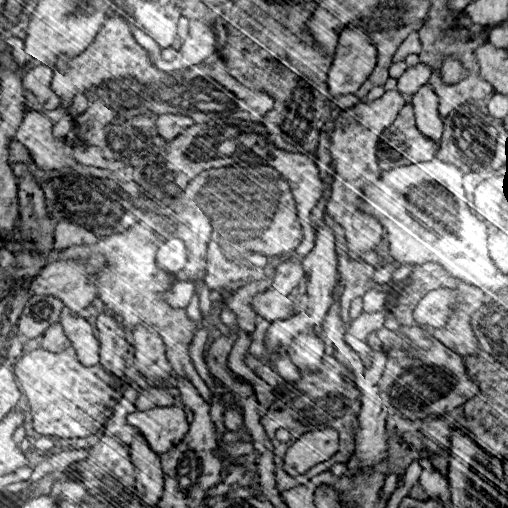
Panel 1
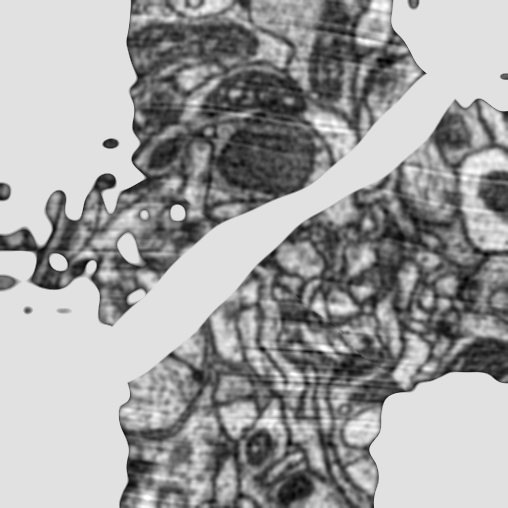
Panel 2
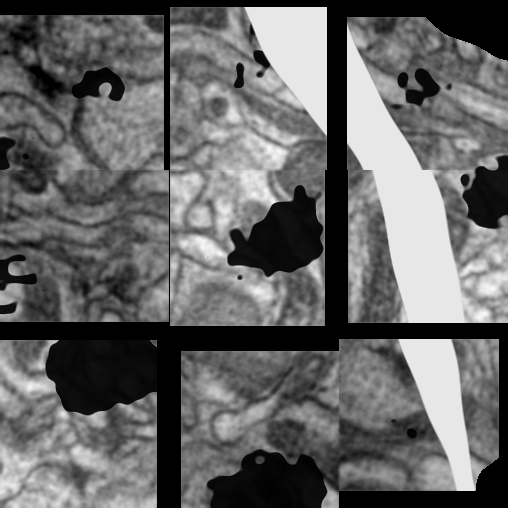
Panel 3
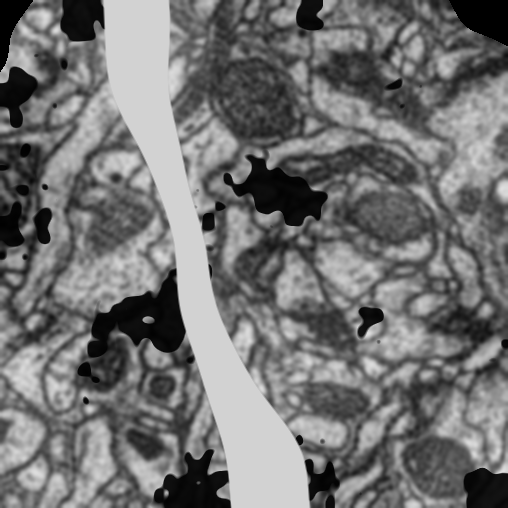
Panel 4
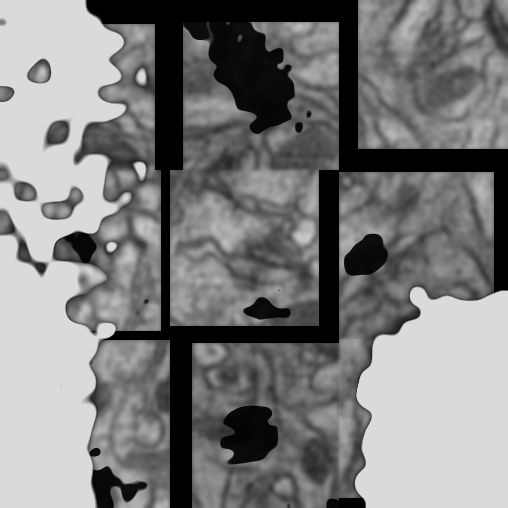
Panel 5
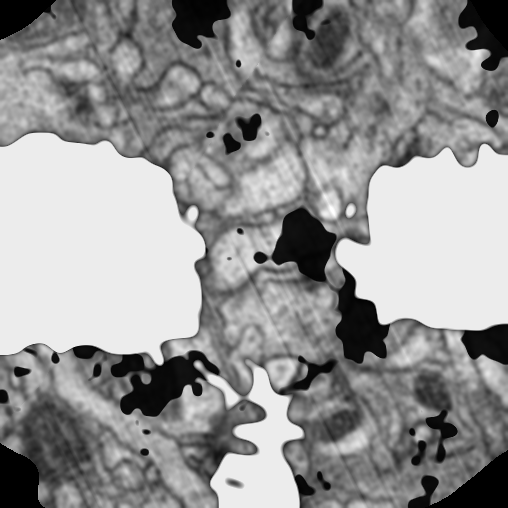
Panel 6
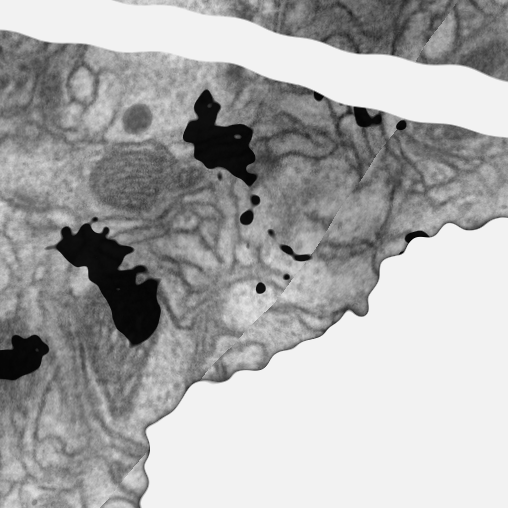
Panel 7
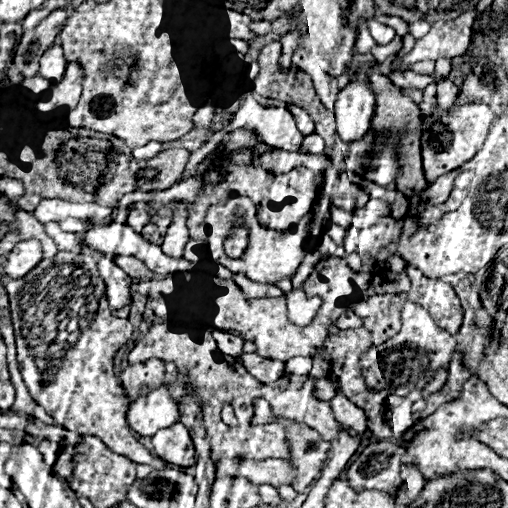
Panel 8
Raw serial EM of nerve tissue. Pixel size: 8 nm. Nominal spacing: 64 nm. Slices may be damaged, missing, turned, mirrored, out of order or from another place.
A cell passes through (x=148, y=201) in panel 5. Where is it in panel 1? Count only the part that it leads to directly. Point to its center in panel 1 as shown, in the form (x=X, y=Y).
(x=173, y=255)

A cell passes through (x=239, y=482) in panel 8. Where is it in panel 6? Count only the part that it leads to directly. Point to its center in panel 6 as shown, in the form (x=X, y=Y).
(x=383, y=401)

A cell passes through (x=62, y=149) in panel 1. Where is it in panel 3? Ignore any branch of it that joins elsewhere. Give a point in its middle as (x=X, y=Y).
(x=464, y=145)

